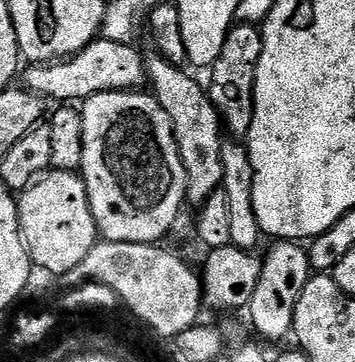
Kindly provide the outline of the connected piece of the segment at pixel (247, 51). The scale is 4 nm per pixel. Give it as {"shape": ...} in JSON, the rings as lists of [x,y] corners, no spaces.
{"shape":[[[236,23],[226,35],[226,43],[222,43],[222,55],[210,66],[212,82],[207,82],[208,98],[220,113],[225,130],[228,129],[233,138],[244,139],[248,136],[248,128],[254,119],[254,83],[256,82],[256,64],[262,59],[262,43],[264,34],[255,24]]]}

